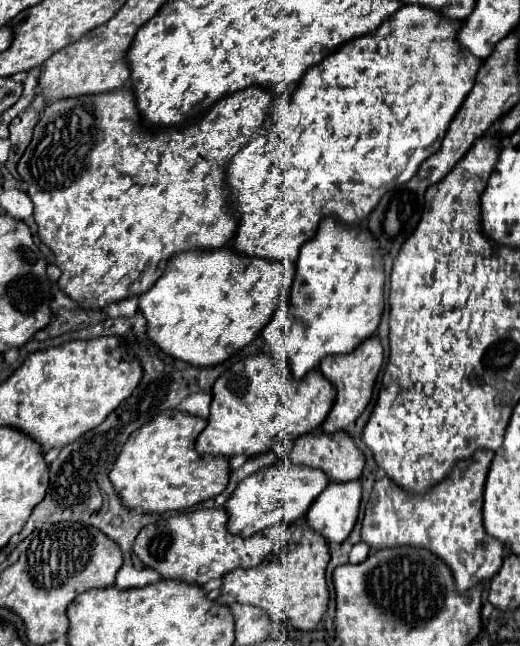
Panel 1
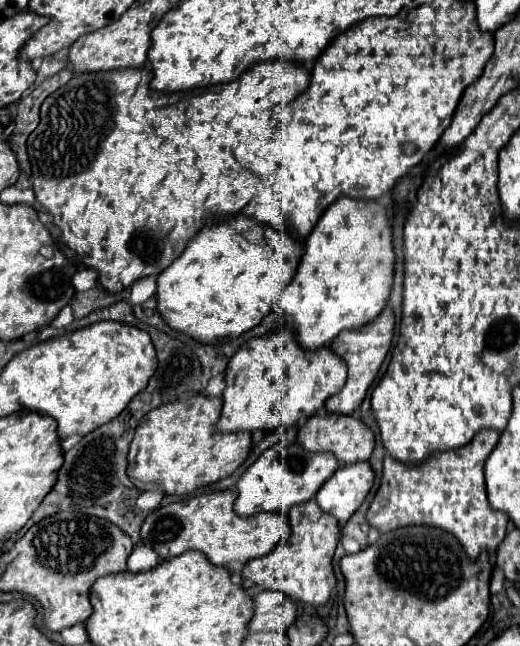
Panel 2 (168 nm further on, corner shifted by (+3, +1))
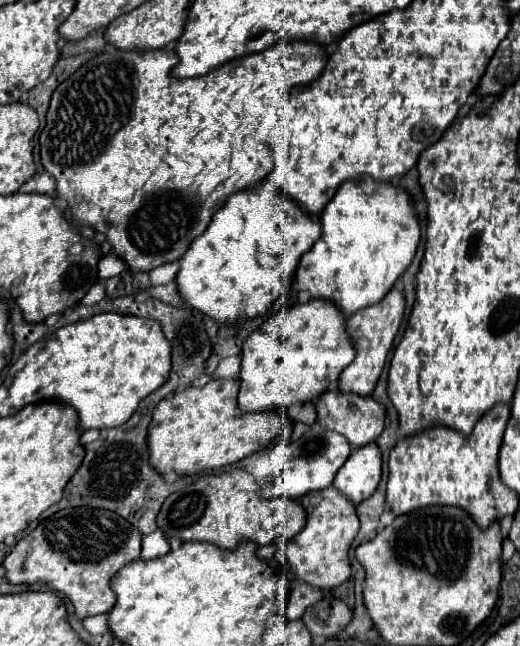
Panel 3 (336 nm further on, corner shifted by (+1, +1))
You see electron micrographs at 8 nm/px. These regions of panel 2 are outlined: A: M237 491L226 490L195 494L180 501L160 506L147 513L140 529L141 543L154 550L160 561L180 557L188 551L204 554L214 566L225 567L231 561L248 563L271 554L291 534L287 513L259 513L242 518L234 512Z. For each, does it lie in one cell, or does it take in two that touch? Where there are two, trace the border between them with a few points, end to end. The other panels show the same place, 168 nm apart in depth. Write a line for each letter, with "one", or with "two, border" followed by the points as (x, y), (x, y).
A: one

